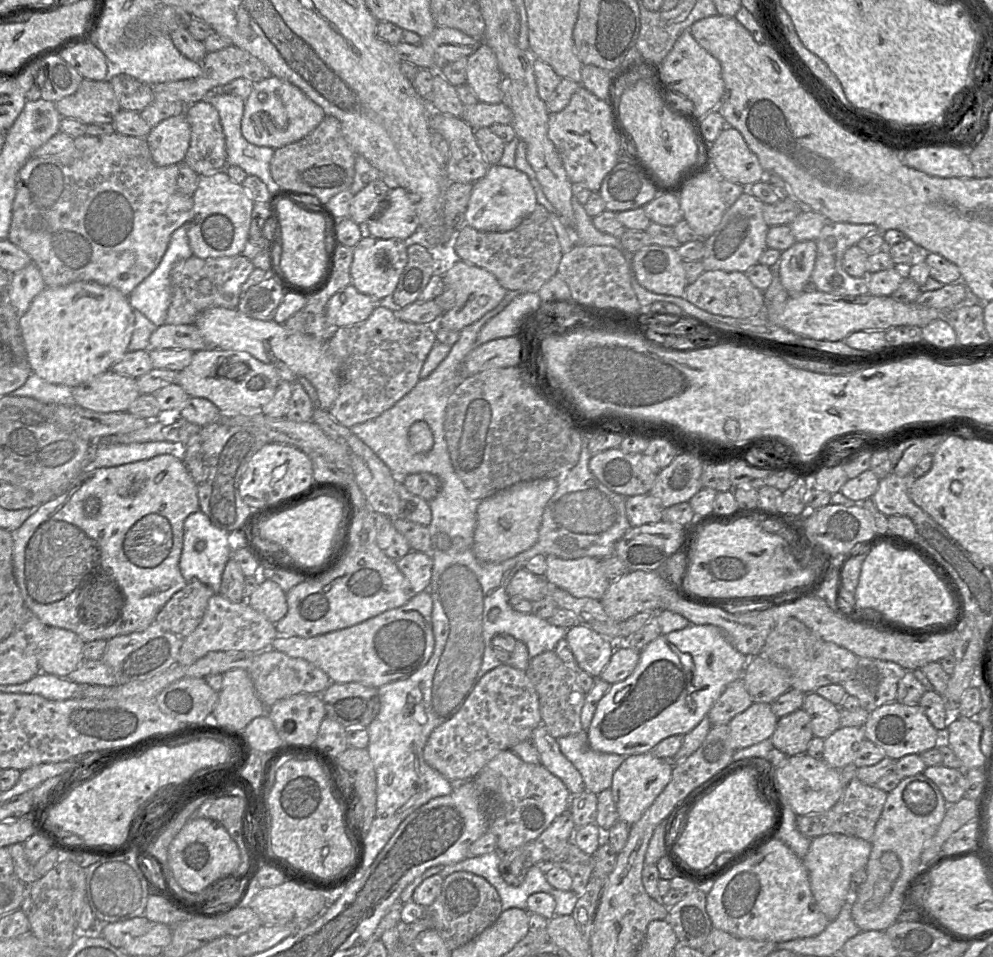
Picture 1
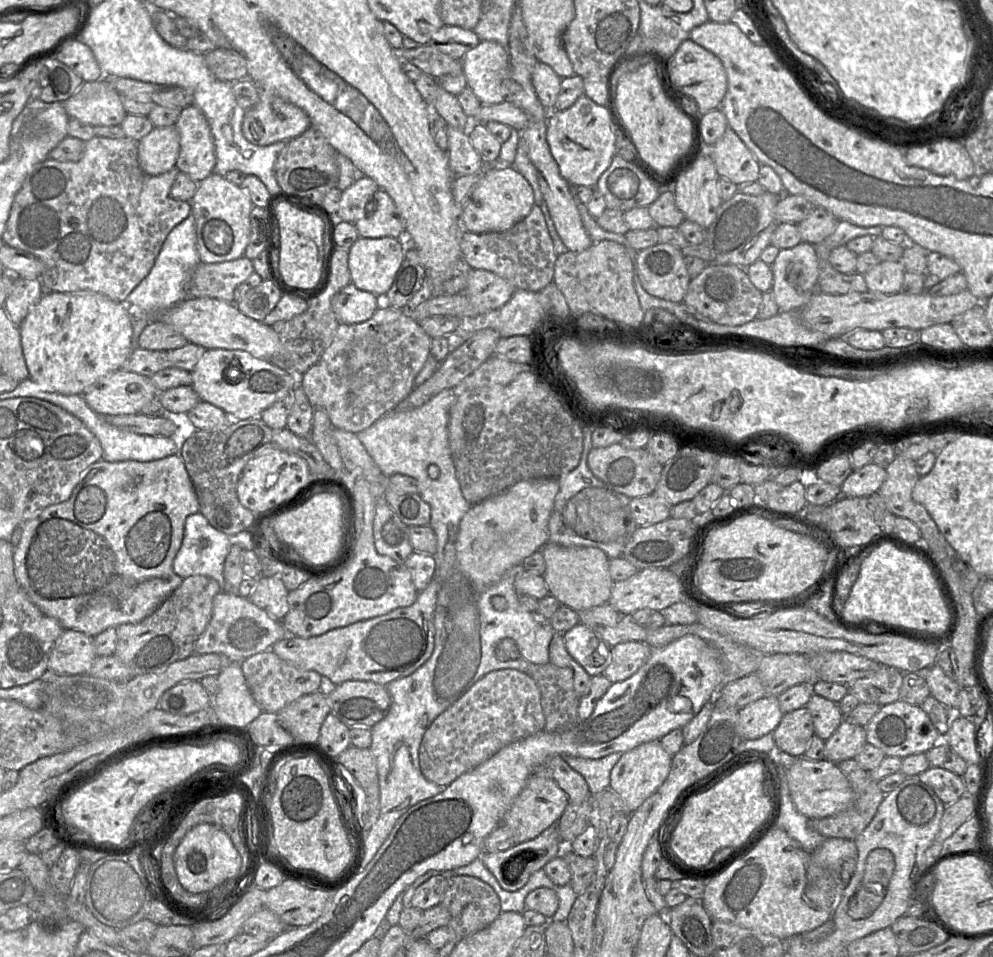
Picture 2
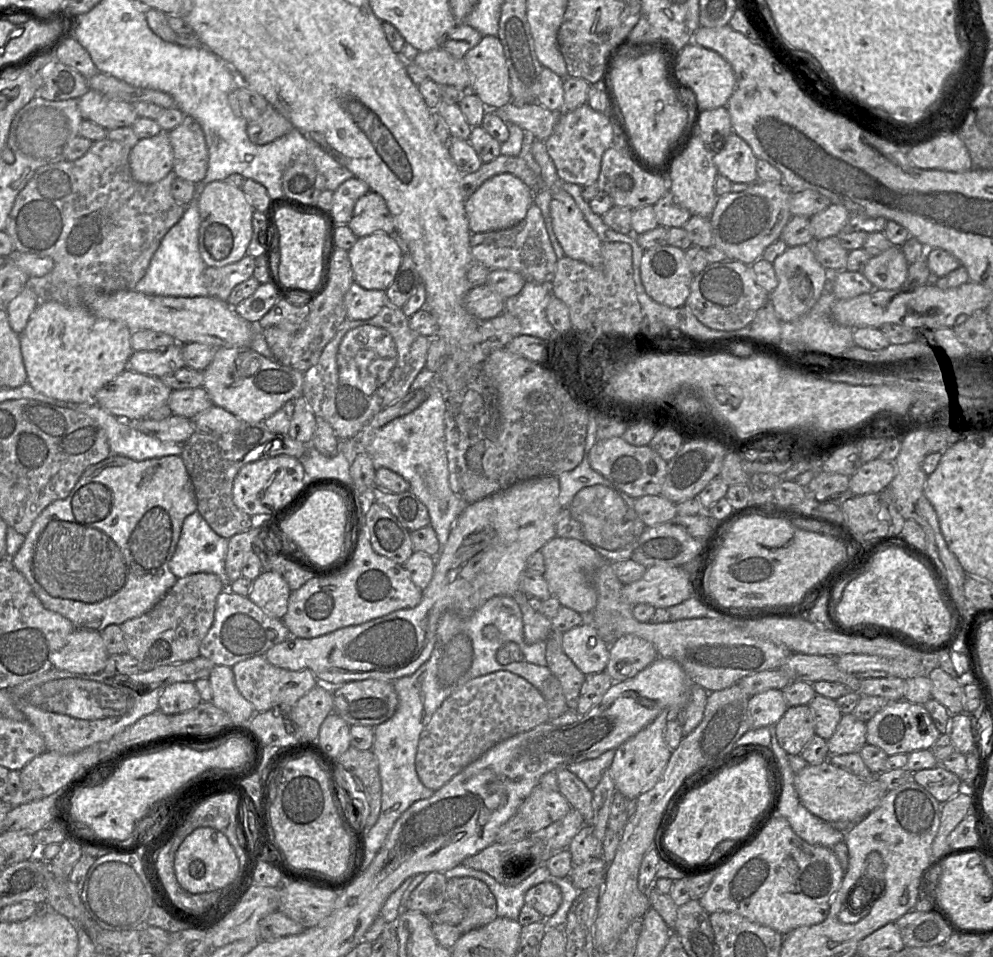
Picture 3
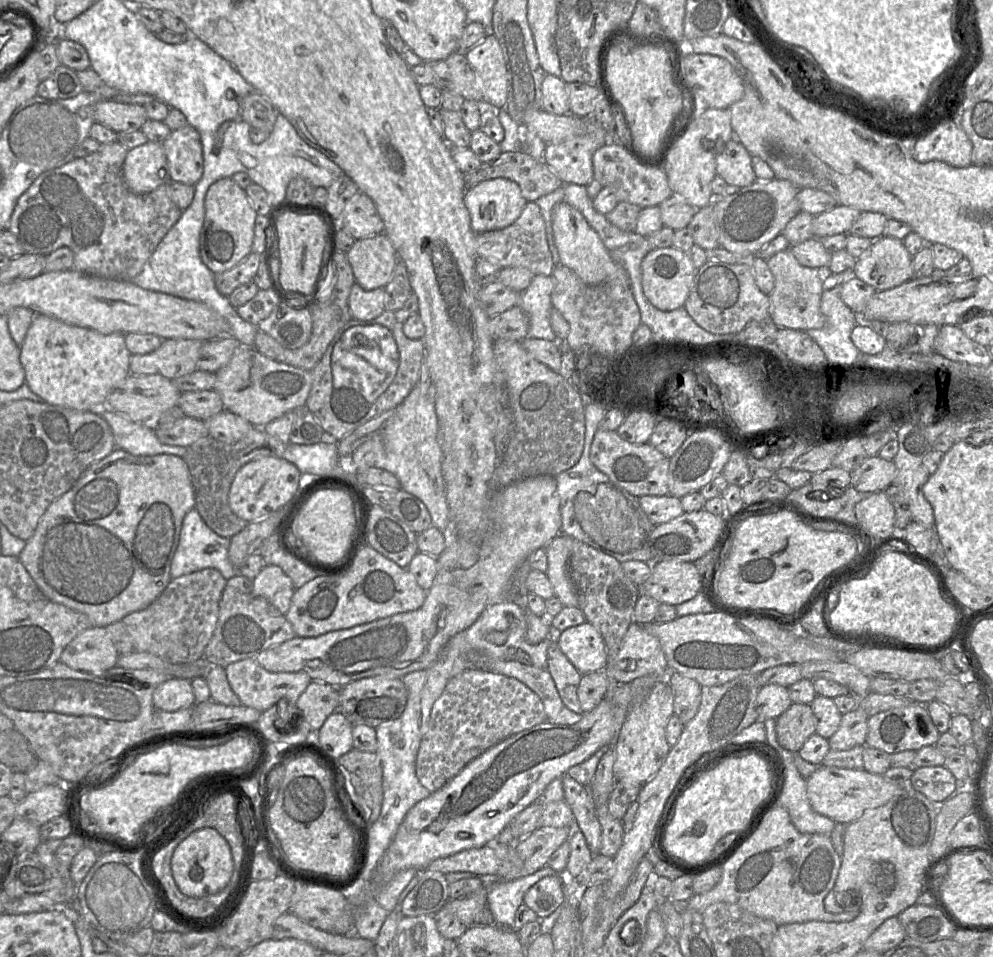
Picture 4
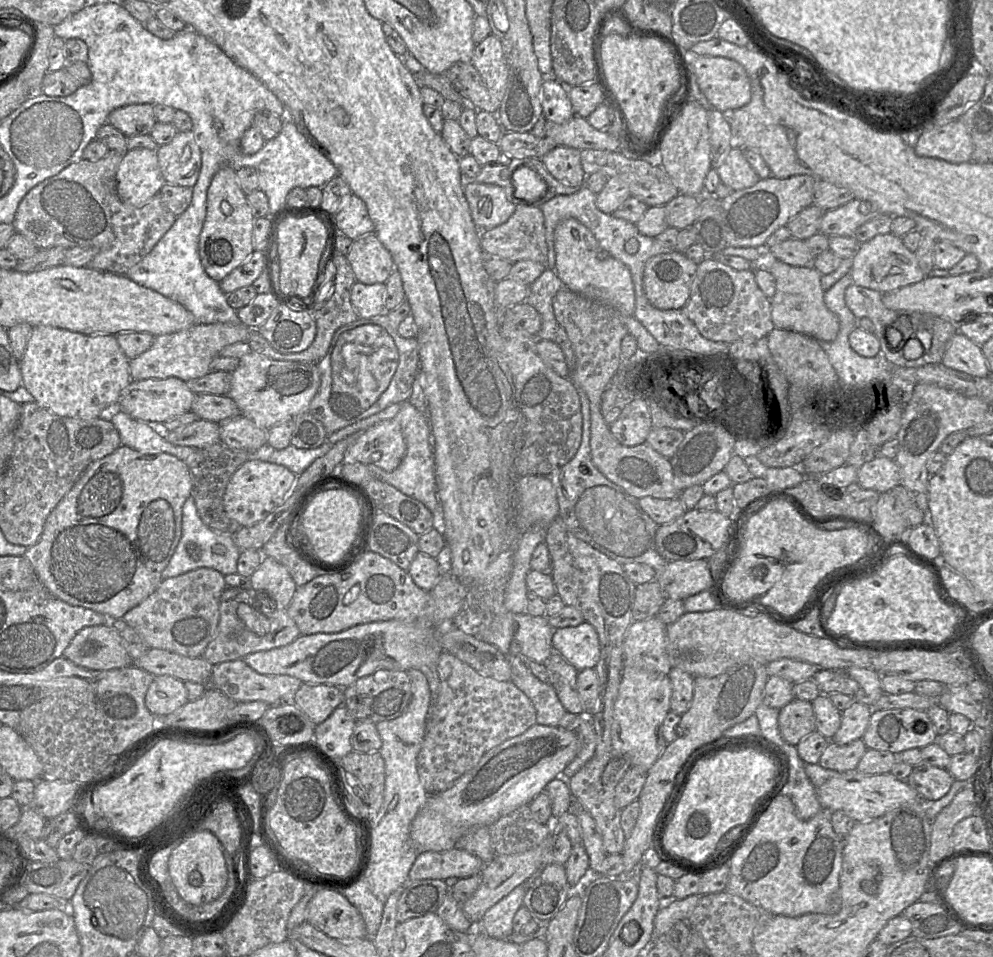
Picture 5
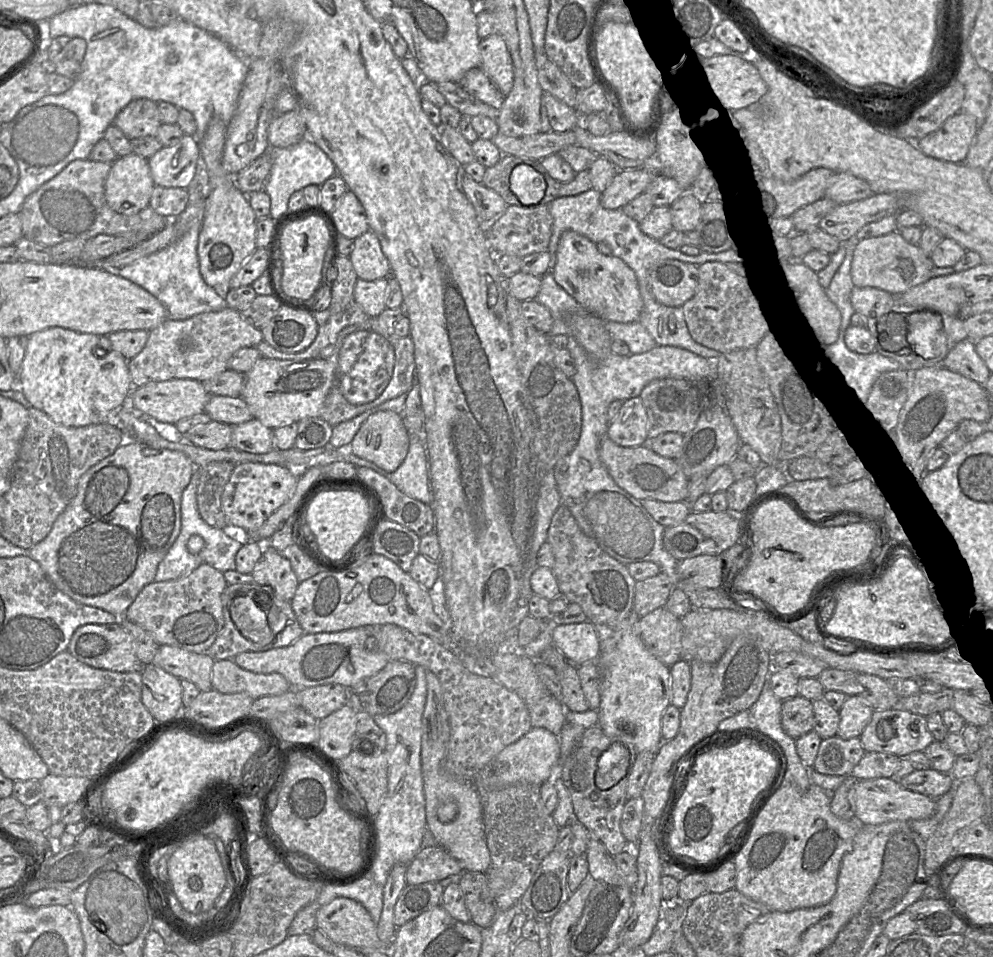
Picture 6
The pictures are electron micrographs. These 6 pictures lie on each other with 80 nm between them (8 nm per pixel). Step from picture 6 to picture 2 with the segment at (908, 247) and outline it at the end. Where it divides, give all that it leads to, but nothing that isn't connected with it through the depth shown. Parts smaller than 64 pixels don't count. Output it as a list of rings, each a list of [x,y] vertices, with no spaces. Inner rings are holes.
[[[881,261],[863,276],[869,291],[895,294],[900,292],[905,272],[901,261]]]

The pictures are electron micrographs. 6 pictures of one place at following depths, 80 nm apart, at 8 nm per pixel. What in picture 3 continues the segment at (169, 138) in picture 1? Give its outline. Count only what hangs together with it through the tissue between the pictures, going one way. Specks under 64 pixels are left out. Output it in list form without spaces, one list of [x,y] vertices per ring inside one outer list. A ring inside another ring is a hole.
[[[168,131],[139,139],[131,148],[129,165],[132,177],[143,184],[153,184],[173,171],[174,152]]]

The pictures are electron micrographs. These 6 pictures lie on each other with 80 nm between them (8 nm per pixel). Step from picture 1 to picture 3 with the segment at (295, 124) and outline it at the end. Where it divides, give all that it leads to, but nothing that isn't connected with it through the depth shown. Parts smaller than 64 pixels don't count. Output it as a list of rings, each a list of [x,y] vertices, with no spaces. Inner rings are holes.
[[[270,104],[264,114],[247,124],[249,139],[258,145],[264,145],[290,132],[294,126]]]

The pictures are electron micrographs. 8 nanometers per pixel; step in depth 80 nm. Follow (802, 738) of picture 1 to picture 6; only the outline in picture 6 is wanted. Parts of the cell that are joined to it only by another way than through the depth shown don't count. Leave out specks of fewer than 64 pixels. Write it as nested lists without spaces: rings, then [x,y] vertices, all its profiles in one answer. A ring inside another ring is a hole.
[[[800,695],[784,700],[781,724],[784,731],[794,739],[813,731],[815,726],[813,700]]]

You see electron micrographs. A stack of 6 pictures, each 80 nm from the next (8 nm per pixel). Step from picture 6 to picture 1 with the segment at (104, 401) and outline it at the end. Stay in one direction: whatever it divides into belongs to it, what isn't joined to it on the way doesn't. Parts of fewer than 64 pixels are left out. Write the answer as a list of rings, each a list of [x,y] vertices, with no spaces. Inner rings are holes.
[[[80,281],[63,287],[45,287],[19,322],[26,360],[32,373],[48,383],[74,388],[110,370],[128,352],[134,331],[134,309],[128,297],[116,288],[95,282]]]

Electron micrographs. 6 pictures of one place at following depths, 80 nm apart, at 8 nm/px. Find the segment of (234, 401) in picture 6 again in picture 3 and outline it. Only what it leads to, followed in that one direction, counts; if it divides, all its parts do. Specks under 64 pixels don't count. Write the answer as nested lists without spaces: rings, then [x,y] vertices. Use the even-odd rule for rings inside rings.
[[[203,387],[172,390],[167,400],[173,415],[192,419],[213,404]]]

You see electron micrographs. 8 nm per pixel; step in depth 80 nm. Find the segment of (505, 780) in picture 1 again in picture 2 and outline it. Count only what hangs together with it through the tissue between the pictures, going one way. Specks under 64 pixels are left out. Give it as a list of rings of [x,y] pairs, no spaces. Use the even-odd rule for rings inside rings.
[[[532,774],[504,815],[500,825],[505,825],[512,830],[515,844],[522,843],[537,837],[551,824],[557,822],[568,803],[567,794],[553,778],[537,777]]]

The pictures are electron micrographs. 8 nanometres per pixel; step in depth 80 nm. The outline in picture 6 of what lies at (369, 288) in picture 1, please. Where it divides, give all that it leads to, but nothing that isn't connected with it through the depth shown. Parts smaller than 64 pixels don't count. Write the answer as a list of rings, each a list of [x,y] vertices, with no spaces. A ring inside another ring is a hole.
[[[371,230],[354,239],[354,247],[348,258],[359,279],[373,281],[391,275],[390,264]]]

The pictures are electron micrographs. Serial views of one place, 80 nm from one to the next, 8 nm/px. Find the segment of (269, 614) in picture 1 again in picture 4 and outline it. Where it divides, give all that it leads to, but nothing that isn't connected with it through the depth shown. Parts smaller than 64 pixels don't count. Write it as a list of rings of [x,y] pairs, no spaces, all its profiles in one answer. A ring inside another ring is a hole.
[[[265,565],[253,579],[252,594],[267,600],[282,615],[288,612],[295,590],[291,578],[276,565]]]

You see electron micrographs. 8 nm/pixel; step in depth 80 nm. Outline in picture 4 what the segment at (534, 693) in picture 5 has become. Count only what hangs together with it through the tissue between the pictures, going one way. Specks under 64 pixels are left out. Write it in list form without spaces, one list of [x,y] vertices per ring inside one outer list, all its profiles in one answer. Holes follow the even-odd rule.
[[[493,660],[491,671],[515,678],[528,686],[540,698],[547,716],[547,721],[555,720],[564,704],[555,682],[547,669],[525,665],[516,660]]]

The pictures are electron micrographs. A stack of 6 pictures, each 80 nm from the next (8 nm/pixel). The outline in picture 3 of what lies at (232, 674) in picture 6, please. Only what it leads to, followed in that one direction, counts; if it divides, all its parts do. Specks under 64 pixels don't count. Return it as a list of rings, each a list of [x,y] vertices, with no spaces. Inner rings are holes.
[[[265,655],[240,661],[232,667],[232,670],[237,689],[258,713],[272,708],[288,711],[302,696],[317,685],[317,678],[310,670],[291,671],[279,668],[269,663]]]

